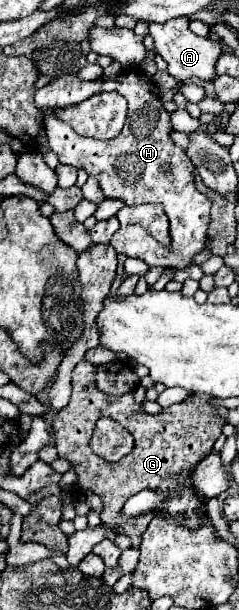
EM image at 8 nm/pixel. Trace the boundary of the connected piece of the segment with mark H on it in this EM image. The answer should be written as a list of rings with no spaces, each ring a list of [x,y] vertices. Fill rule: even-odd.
[[[134,70],[124,72],[110,80],[82,82],[76,76],[60,76],[52,84],[36,92],[36,104],[46,112],[46,138],[50,150],[58,156],[60,164],[74,168],[84,168],[88,176],[94,176],[106,194],[106,198],[124,200],[126,204],[162,204],[170,218],[170,248],[164,248],[144,228],[138,225],[121,226],[112,236],[110,244],[116,252],[128,258],[144,260],[148,266],[162,268],[186,268],[194,254],[206,246],[206,230],[210,222],[210,200],[196,190],[192,164],[184,150],[170,140],[170,114],[156,98],[152,78],[138,74]],[[98,92],[118,92],[128,100],[128,120],[120,136],[112,140],[84,138],[74,134],[74,130],[52,118],[54,108],[72,106],[86,100]]]

